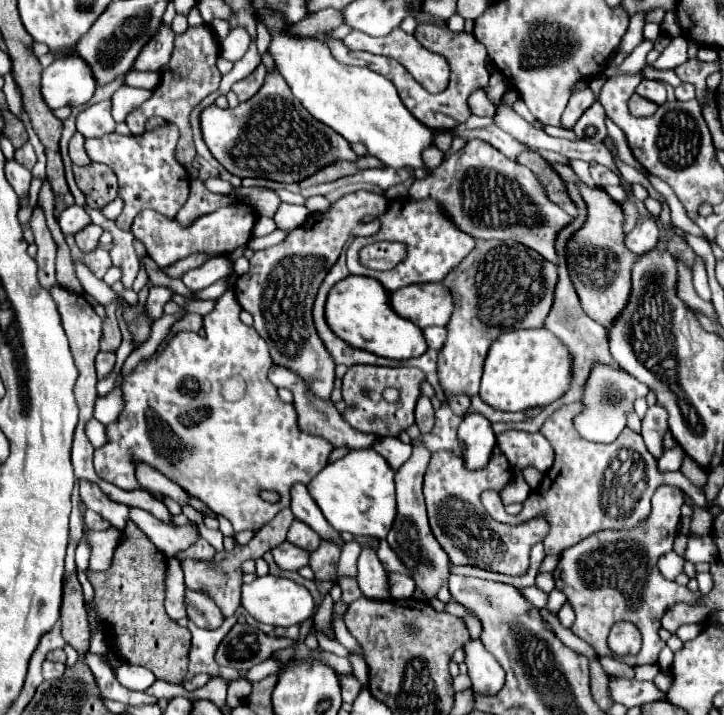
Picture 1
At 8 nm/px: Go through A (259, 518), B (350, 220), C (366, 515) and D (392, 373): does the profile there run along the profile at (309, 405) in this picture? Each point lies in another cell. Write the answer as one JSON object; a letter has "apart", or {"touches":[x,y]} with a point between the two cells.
{"A":{"touches":[309,432]},"B":{"touches":[301,378]},"C":{"touches":[360,448]},"D":{"touches":[356,428]}}

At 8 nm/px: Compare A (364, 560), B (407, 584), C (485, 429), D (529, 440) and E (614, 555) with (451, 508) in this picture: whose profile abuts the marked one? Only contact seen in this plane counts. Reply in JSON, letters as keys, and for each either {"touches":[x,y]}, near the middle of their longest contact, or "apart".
{"A":"apart","B":"apart","C":{"touches":[475,469]},"D":{"touches":[508,460]},"E":"apart"}

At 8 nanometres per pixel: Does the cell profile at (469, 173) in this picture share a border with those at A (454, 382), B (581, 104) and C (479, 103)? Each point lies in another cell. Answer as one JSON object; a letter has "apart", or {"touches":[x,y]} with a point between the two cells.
{"A":{"touches":[523,244]},"B":"apart","C":"apart"}

